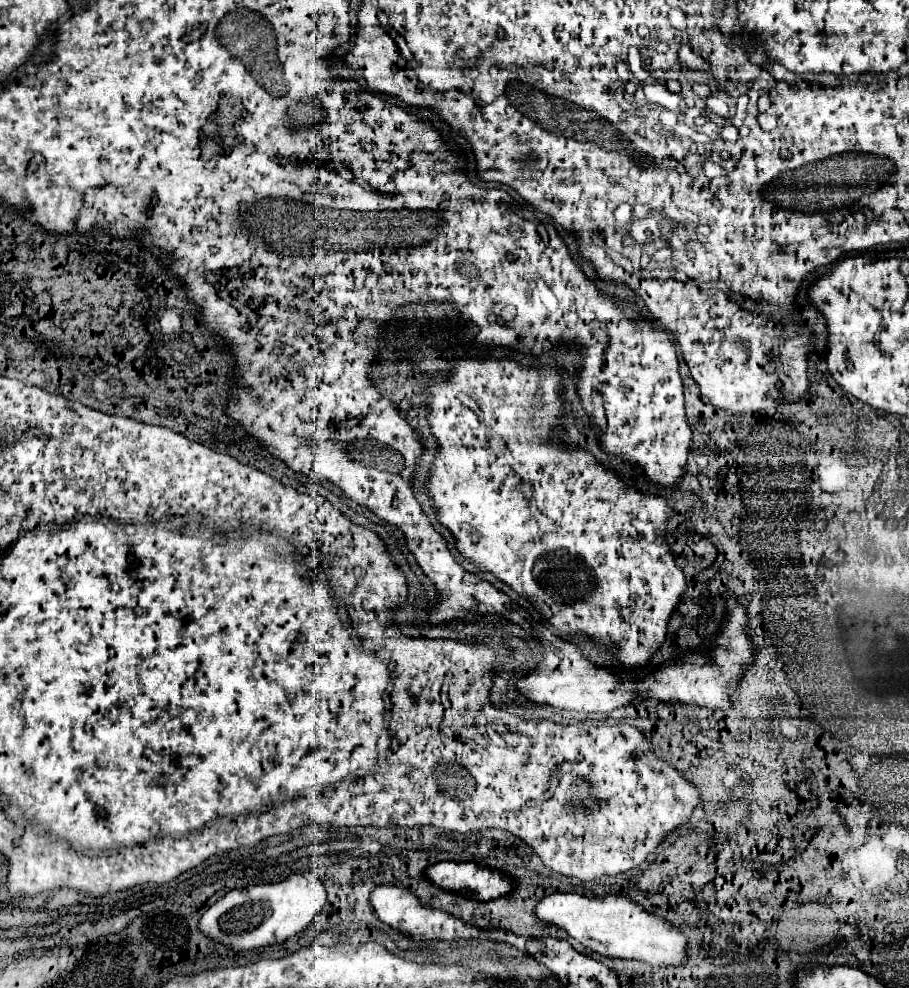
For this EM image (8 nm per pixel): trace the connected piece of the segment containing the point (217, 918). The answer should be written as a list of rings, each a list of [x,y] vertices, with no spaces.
[[[292,874],[278,884],[262,884],[244,890],[232,890],[212,904],[200,918],[200,932],[234,952],[246,952],[272,944],[282,944],[290,936],[308,928],[326,902],[326,890],[316,874]]]

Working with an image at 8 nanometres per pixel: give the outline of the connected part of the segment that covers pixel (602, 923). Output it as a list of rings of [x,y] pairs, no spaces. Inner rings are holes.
[[[574,892],[566,894],[548,894],[536,908],[534,916],[550,926],[564,930],[578,942],[596,940],[598,946],[604,946],[604,956],[608,958],[636,958],[648,964],[680,964],[684,962],[686,938],[682,932],[672,928],[658,916],[644,912],[640,906],[630,902],[624,896],[606,896],[606,898],[586,898]]]

